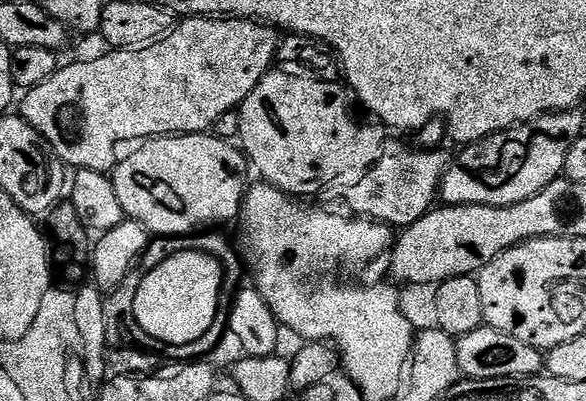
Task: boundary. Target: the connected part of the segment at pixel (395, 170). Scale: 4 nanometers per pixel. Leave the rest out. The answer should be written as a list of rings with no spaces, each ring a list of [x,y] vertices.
[[[387,142],[380,161],[366,174],[366,179],[345,192],[346,203],[355,207],[359,216],[394,229],[405,229],[420,221],[420,217],[427,215],[435,206],[442,178],[451,162],[451,156],[442,151],[413,151],[402,143]]]

